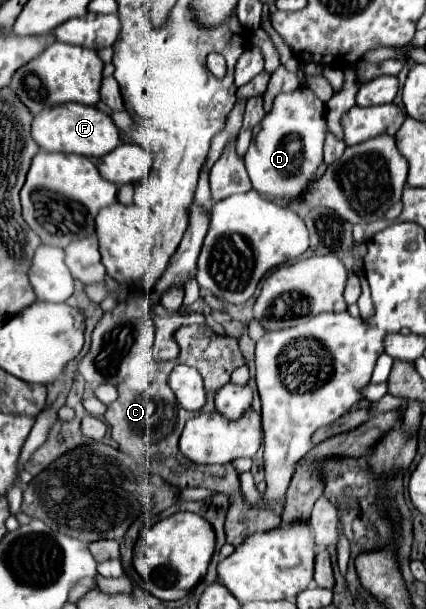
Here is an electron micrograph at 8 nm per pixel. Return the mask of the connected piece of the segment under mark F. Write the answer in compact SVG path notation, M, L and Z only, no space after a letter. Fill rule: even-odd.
M67 102L43 110L33 118L31 126L33 140L39 144L41 150L47 152L75 152L89 158L101 158L113 152L121 144L121 132L113 124L111 116L97 110L95 106L83 106L77 102Z

